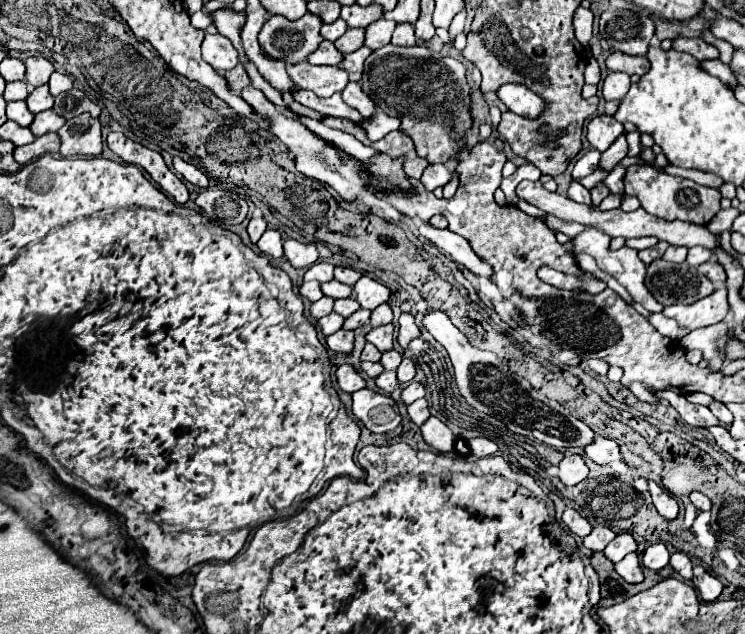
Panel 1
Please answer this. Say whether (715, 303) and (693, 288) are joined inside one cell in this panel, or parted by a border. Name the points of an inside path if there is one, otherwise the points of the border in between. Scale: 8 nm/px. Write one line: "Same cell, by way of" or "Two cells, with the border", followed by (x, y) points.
Two cells, with the border (663, 307), (674, 304), (694, 304), (694, 302), (707, 298), (708, 296), (710, 296), (710, 294), (713, 294), (718, 289), (718, 287)

